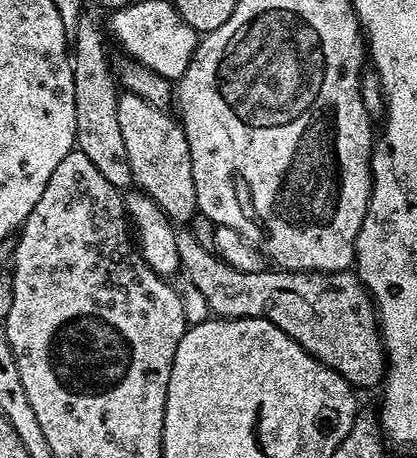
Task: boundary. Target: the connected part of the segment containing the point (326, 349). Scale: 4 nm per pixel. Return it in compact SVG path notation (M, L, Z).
M180 227L176 230L178 259L182 273L188 276L188 281L200 292L200 297L213 309L220 319L229 317L267 317L290 339L294 339L314 359L318 359L326 367L338 371L357 390L372 389L381 384L386 372L386 354L384 343L380 336L380 326L376 319L376 311L372 297L365 289L355 272L342 273L289 273L287 271L261 271L259 273L243 273L230 266L205 246L194 234L191 228Z

